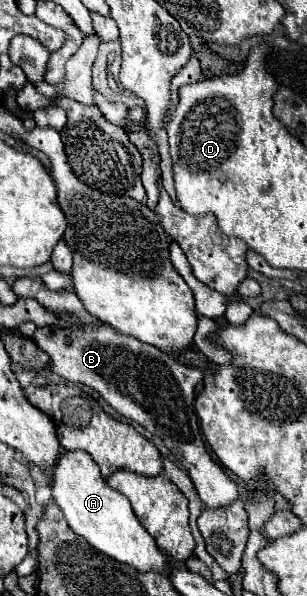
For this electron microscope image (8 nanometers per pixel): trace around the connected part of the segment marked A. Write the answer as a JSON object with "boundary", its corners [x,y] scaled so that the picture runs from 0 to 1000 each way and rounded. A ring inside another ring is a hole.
{"boundary":[[[202,760],[169,794],[169,834],[202,854],[221,884],[274,901],[306,921],[450,958],[528,958],[554,948],[554,935],[515,921],[489,894],[456,881],[417,837],[352,817],[352,810],[326,797],[326,784],[293,770],[287,760]]]}

